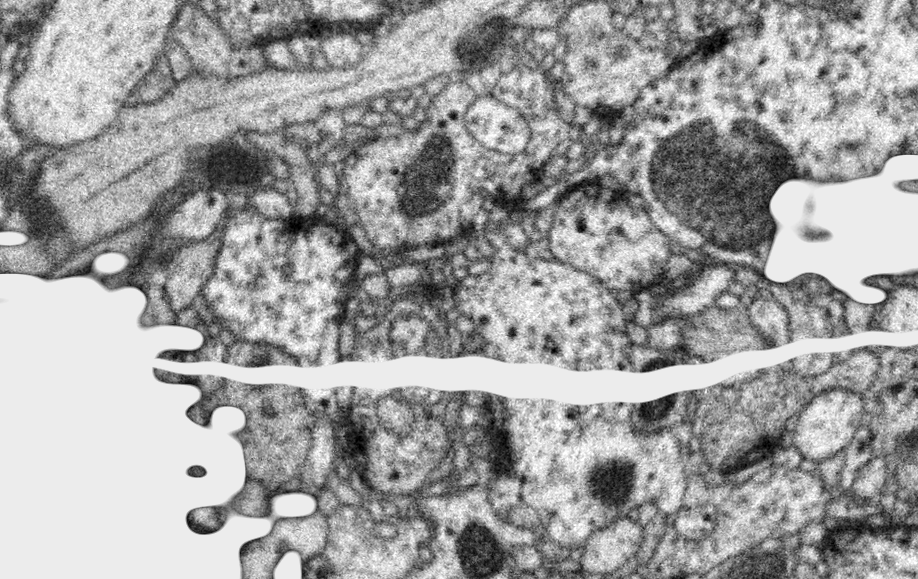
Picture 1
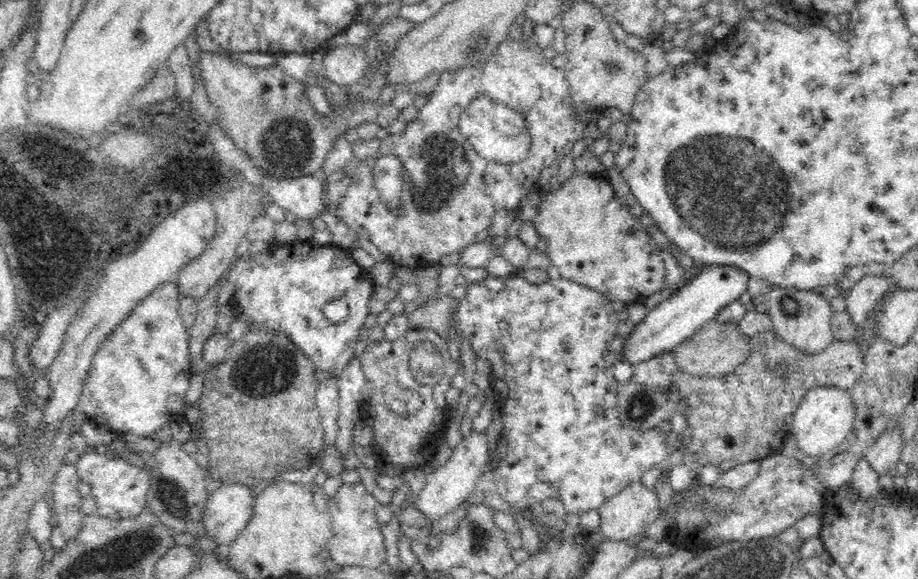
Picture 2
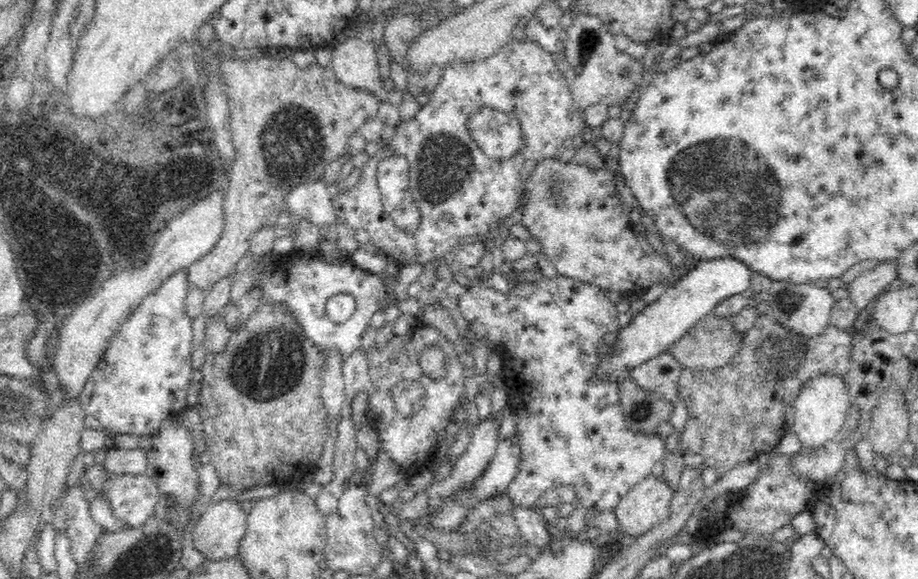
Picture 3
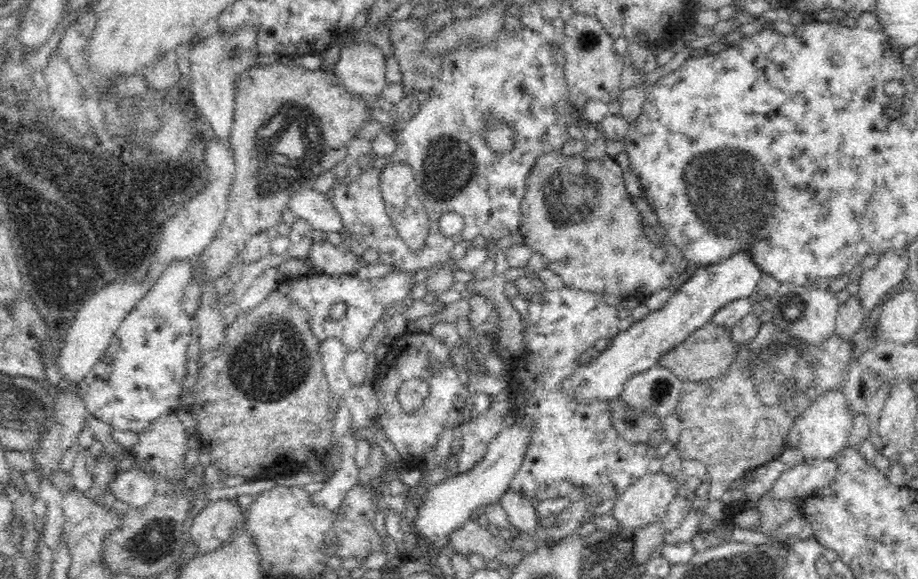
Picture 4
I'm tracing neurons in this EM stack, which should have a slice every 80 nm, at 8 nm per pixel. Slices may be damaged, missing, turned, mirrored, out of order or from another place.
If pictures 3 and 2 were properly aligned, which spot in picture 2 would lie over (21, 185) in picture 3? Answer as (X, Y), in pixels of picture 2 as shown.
(17, 182)

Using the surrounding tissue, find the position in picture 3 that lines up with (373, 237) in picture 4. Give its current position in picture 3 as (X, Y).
(376, 235)

